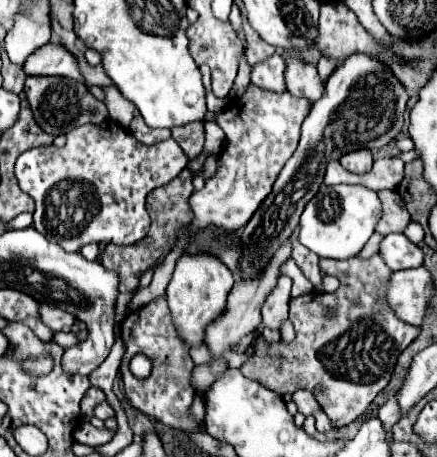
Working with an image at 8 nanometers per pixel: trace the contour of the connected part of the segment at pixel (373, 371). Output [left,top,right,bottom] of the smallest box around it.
[241,253,421,427]

